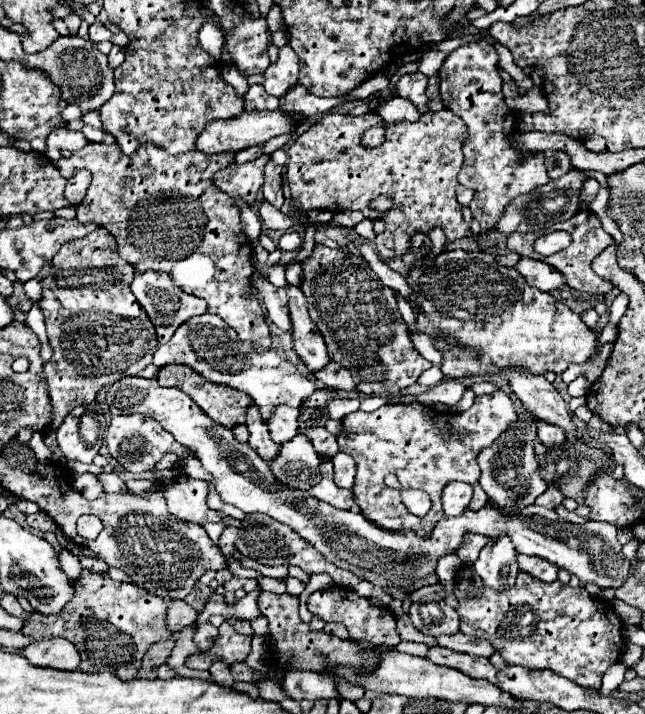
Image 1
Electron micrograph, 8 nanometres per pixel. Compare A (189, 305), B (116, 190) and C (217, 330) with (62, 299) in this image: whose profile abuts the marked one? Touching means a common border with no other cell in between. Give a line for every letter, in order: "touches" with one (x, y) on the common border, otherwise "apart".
A: touches (143, 309)
B: touches (117, 248)
C: touches (153, 353)

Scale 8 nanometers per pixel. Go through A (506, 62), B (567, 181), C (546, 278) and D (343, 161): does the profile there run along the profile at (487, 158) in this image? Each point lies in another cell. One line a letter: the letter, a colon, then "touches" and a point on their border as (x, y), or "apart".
A: touches (496, 52)
B: touches (518, 196)
C: apart
D: touches (463, 141)

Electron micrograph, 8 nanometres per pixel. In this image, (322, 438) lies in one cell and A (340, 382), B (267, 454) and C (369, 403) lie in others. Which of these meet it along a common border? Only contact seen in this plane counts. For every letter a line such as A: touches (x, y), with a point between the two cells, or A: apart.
A: apart
B: apart
C: apart

